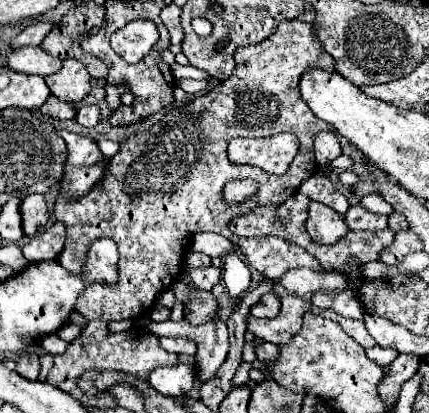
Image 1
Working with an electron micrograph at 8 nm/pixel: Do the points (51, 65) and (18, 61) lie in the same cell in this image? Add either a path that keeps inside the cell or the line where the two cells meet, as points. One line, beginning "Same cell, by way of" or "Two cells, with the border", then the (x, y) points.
Same cell, by way of (34, 65)

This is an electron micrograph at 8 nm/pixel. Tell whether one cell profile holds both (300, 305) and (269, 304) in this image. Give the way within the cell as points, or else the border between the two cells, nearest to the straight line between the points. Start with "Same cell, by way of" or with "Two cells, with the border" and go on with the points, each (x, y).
Two cells, with the border (251, 315), (257, 318), (273, 319), (274, 317), (277, 317), (279, 315), (279, 312), (281, 311), (282, 306), (281, 296)

